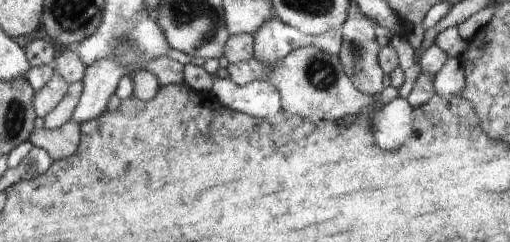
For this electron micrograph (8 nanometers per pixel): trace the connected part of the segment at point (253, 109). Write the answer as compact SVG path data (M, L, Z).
M205 59L202 66L209 74L215 75L214 93L218 101L230 109L264 119L282 109L282 100L277 89L269 81L253 81L243 86L236 85L229 78L218 76L218 59Z

